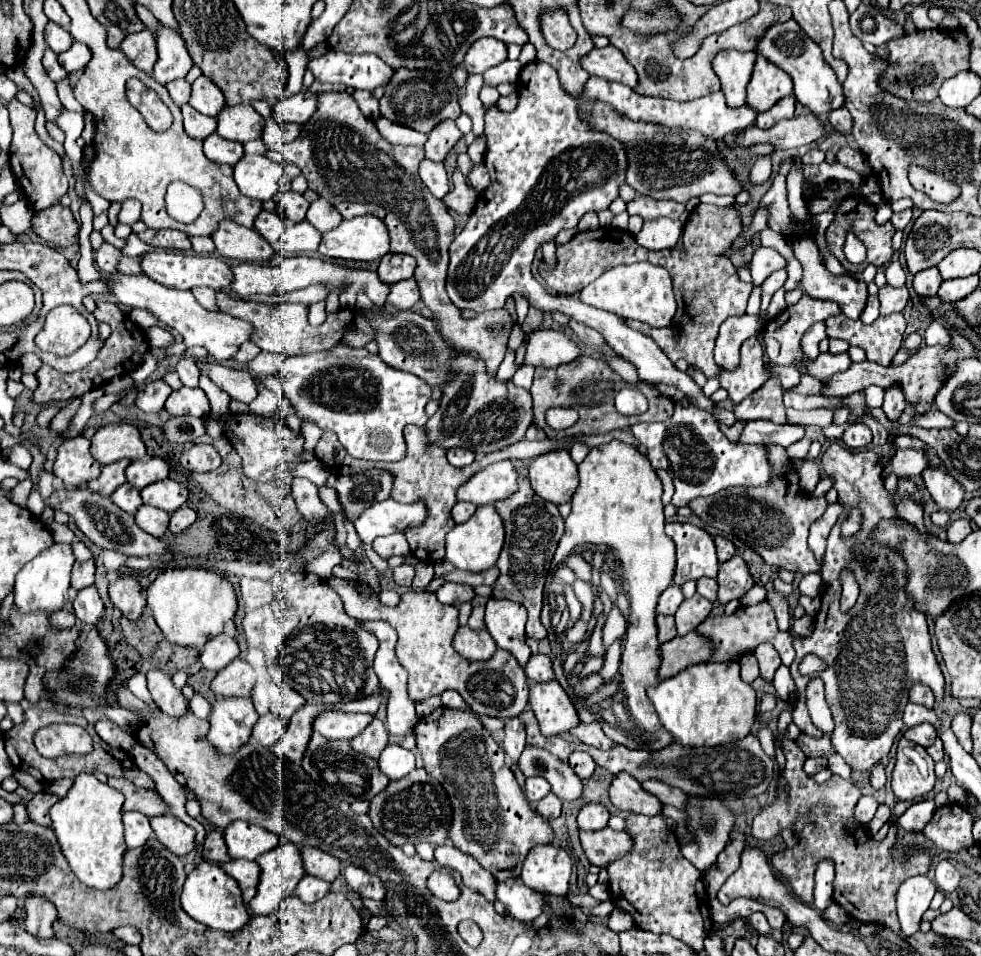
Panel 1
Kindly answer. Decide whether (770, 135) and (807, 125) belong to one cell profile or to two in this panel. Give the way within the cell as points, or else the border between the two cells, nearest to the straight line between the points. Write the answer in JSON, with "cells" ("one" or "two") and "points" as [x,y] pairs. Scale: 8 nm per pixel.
{"cells":"one","points":[[789,125]]}

